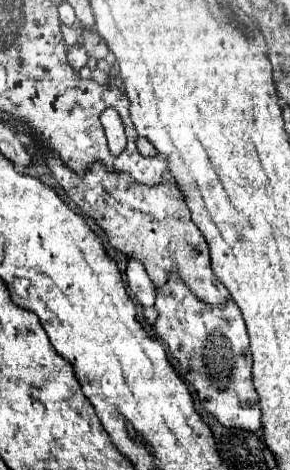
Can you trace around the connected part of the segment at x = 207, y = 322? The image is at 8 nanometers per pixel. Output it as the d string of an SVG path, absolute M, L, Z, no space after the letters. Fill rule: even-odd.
M169 275L167 283L157 287L157 301L155 301L155 309L157 309L157 321L153 325L155 337L159 341L163 341L171 355L179 361L181 365L181 375L195 387L197 397L201 401L201 407L213 415L223 427L229 429L243 429L249 433L259 433L261 431L261 411L259 411L259 397L257 391L251 383L251 351L249 351L249 337L247 337L247 329L245 329L245 321L241 317L239 307L231 301L231 297L213 307L203 303L201 299L197 299L193 295L193 291L181 281L177 279L177 275Z

